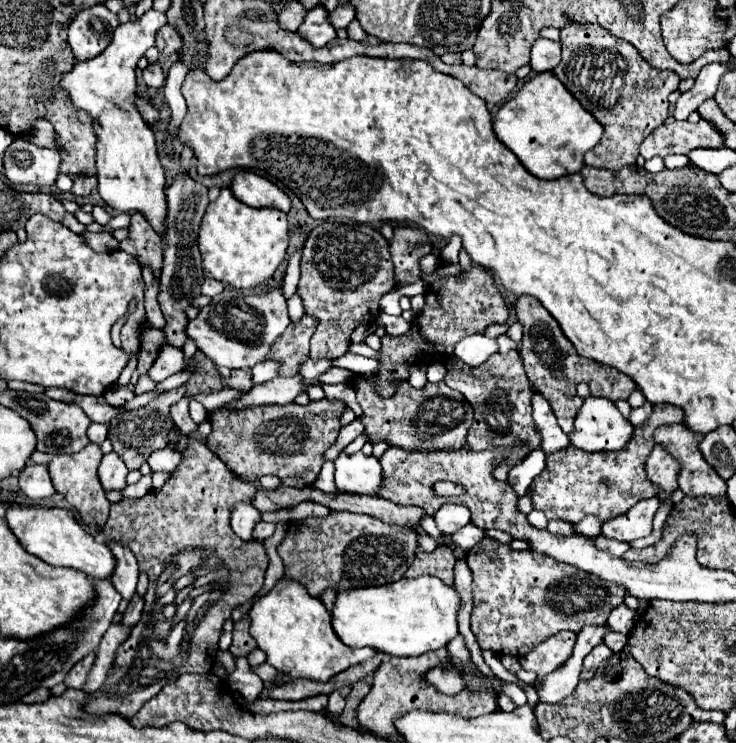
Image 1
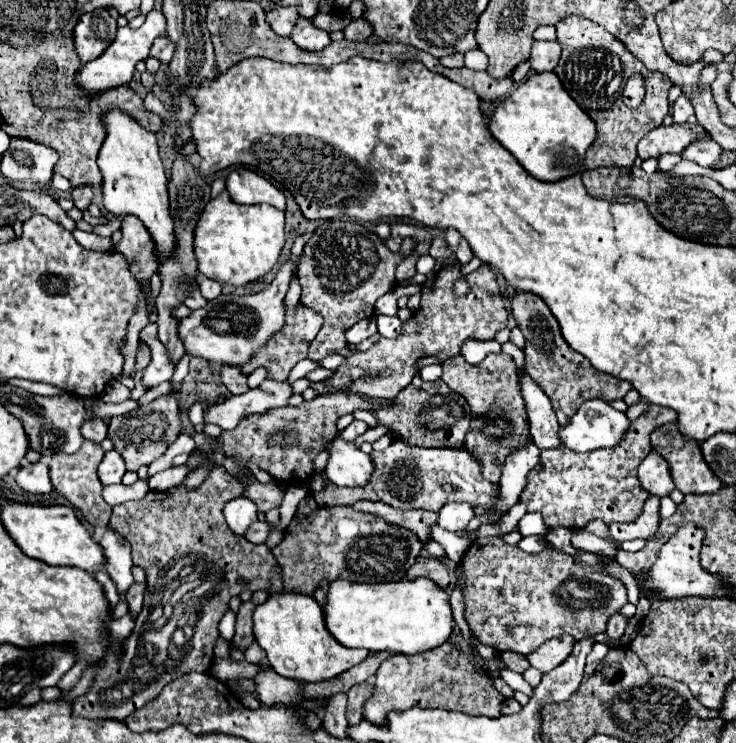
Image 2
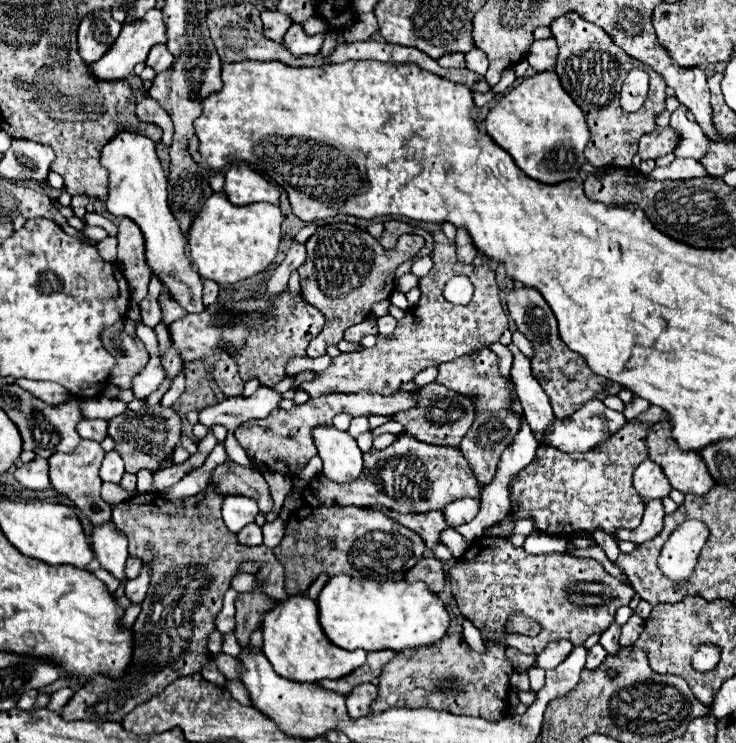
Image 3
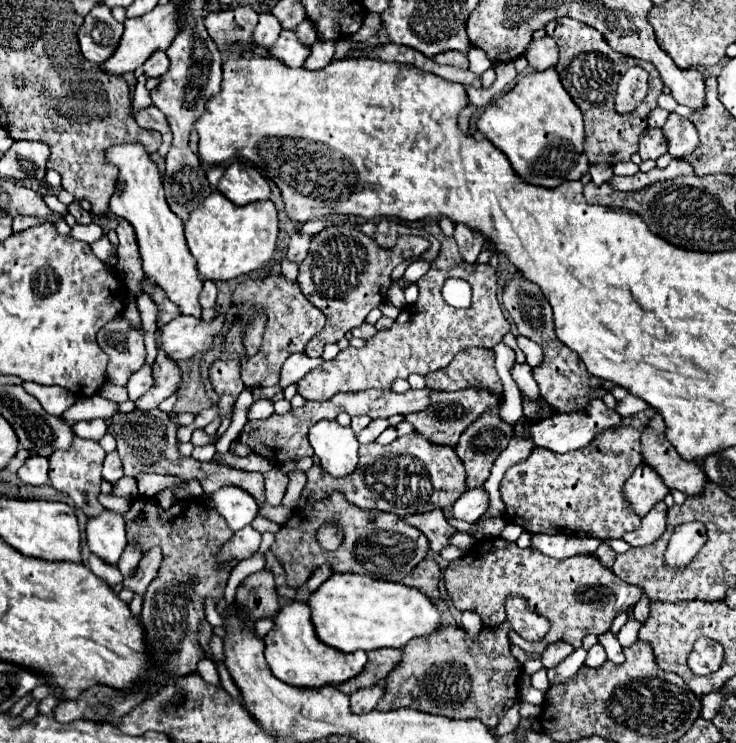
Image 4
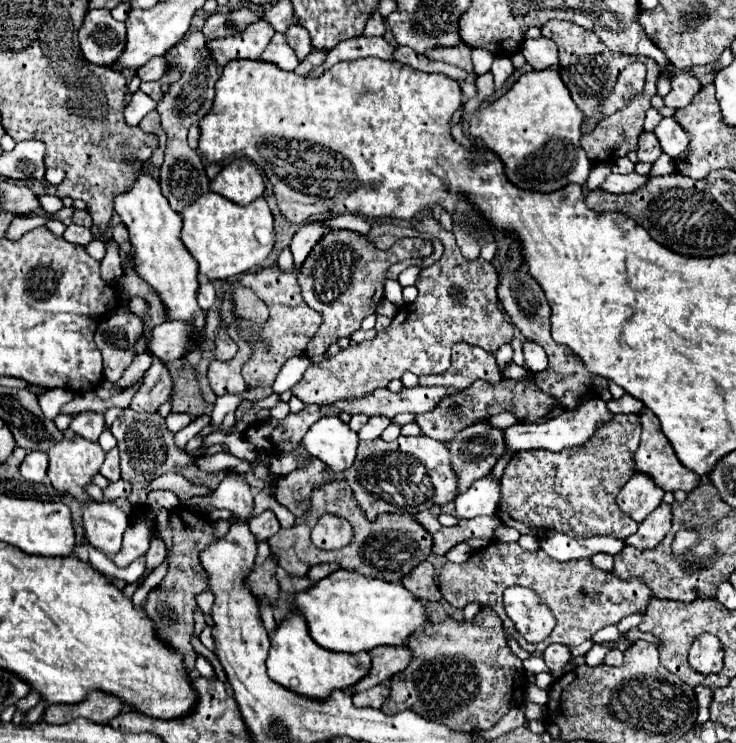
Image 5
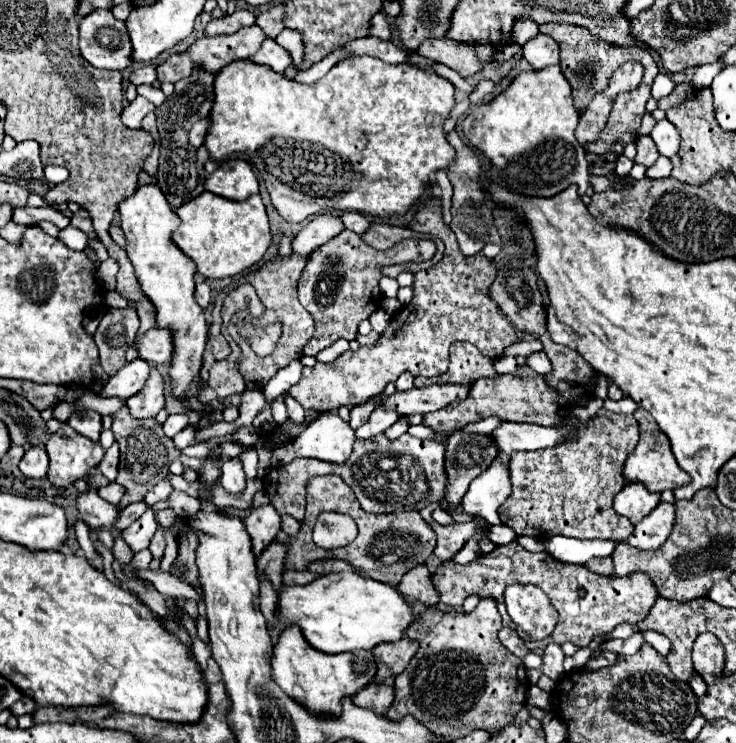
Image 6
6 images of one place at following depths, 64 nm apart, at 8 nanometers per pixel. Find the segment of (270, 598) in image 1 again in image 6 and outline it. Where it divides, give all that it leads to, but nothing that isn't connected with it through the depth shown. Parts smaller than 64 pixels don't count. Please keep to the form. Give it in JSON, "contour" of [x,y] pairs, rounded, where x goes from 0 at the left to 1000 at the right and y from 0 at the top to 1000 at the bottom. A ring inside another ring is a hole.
{"contour":[[[402,840],[389,843],[370,880],[370,913],[372,918],[399,942],[413,948],[429,961],[462,961],[462,942],[467,937],[484,934],[489,926],[500,923],[511,907],[511,894],[503,875],[484,875],[478,880],[440,880],[424,872],[410,848]]]}

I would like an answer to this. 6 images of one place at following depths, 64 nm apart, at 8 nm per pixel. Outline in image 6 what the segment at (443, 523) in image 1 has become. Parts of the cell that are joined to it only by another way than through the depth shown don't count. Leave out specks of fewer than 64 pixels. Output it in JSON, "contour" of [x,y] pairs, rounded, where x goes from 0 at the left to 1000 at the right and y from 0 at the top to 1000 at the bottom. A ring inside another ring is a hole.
{"contour":[[[679,614],[668,627],[641,646],[636,662],[625,676],[625,686],[636,694],[655,694],[663,705],[679,705],[677,684],[693,665],[690,630]]]}

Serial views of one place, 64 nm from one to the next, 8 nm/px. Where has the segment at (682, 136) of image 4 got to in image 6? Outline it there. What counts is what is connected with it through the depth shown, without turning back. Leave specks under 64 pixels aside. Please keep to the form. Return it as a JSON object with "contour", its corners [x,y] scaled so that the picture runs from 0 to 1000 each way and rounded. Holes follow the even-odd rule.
{"contour":[[[905,159],[897,162],[897,164],[889,170],[889,175],[883,178],[883,183],[886,183],[886,188],[889,188],[891,197],[894,197],[894,205],[902,207],[902,210],[908,210],[908,213],[910,213],[918,202],[924,202],[924,180],[918,178],[916,167],[908,164]]]}

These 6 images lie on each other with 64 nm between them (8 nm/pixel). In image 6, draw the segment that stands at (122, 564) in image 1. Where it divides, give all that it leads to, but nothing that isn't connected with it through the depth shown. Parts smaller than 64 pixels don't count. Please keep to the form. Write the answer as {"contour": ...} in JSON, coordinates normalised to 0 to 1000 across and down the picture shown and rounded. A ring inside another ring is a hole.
{"contour":[[[122,651],[122,662],[106,668],[106,686],[111,703],[125,713],[128,727],[133,727],[147,740],[155,738],[155,724],[163,719],[158,703],[163,697],[163,684],[139,673],[133,668],[133,654]]]}

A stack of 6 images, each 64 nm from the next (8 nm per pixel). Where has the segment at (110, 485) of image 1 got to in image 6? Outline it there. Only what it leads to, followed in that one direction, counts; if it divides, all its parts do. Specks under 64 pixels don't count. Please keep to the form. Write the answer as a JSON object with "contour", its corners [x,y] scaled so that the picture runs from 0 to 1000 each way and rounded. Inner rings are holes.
{"contour":[[[158,595],[144,606],[144,614],[141,614],[141,619],[136,622],[133,633],[136,633],[149,649],[158,646],[158,641],[160,641],[160,598],[158,598]]]}

